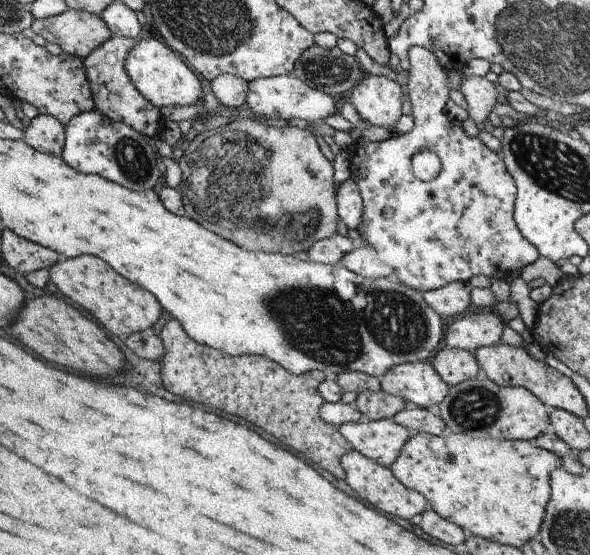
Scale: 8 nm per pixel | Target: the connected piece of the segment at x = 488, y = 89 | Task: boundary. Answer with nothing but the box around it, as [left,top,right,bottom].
[460,75,499,123]

